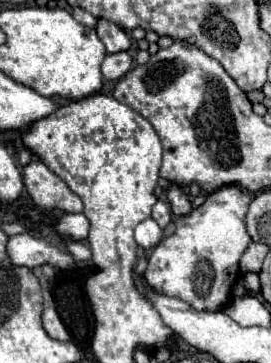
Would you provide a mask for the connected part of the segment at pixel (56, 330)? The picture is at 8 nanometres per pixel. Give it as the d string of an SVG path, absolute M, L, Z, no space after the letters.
M43 309L43 329L47 331L49 337L53 337L57 341L69 341L71 339L55 309Z

